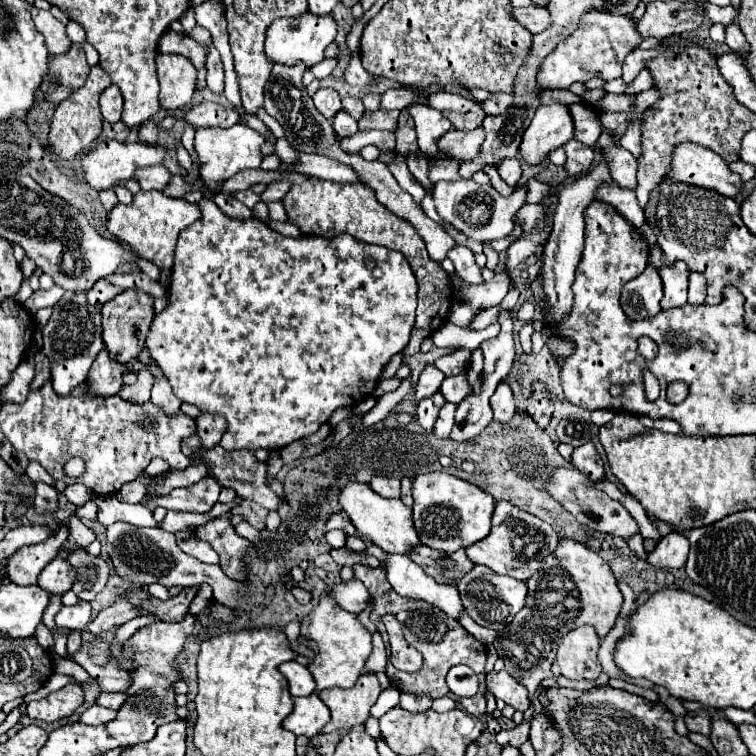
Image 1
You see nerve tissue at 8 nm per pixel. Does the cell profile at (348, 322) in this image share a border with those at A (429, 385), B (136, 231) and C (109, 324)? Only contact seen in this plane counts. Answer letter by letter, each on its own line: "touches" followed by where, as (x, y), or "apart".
A: apart
B: touches (180, 232)
C: touches (148, 332)

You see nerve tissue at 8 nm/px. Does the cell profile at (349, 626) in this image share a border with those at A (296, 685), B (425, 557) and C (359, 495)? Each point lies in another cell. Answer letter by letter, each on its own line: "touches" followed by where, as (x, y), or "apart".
A: touches (312, 678)
B: apart
C: apart

